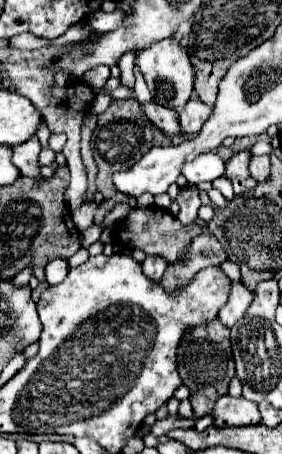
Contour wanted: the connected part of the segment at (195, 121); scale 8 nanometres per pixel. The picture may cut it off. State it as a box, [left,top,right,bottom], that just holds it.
[179,98,211,136]

